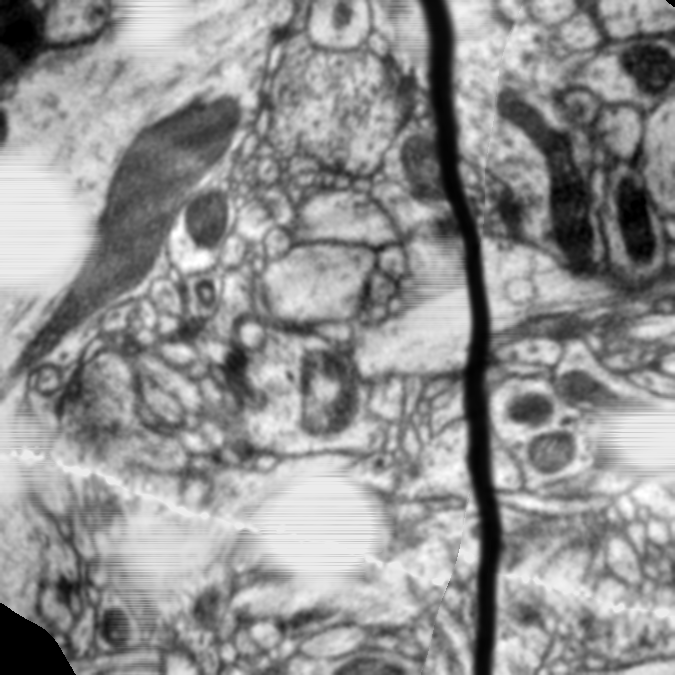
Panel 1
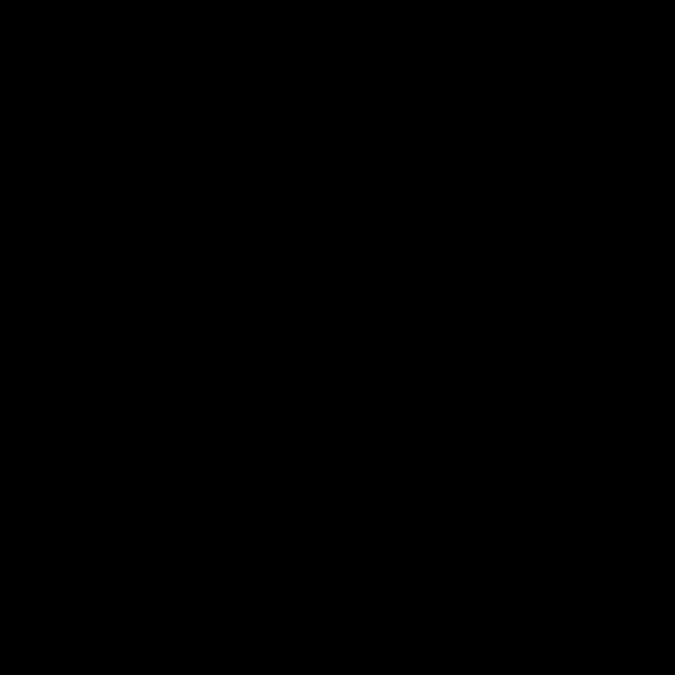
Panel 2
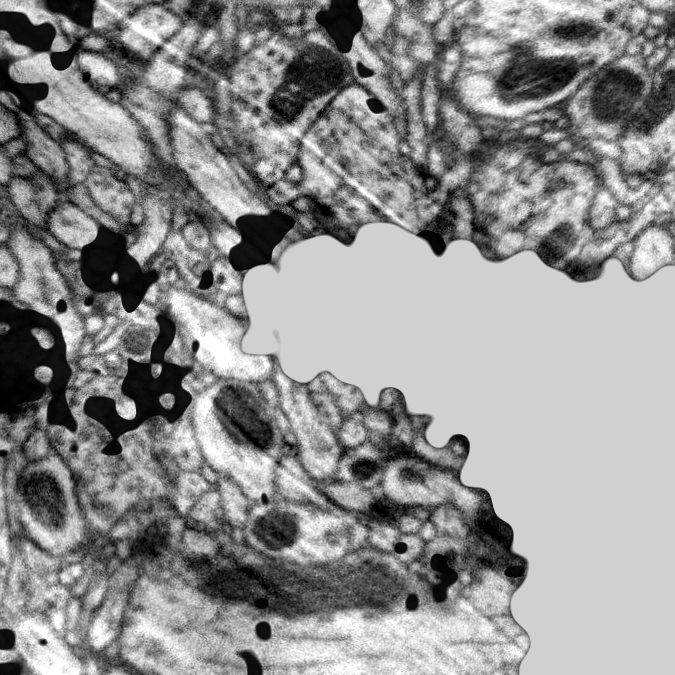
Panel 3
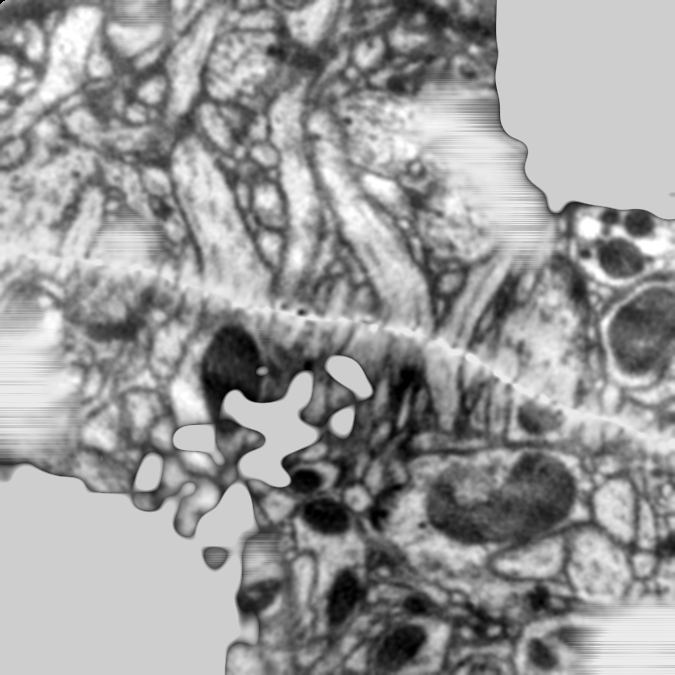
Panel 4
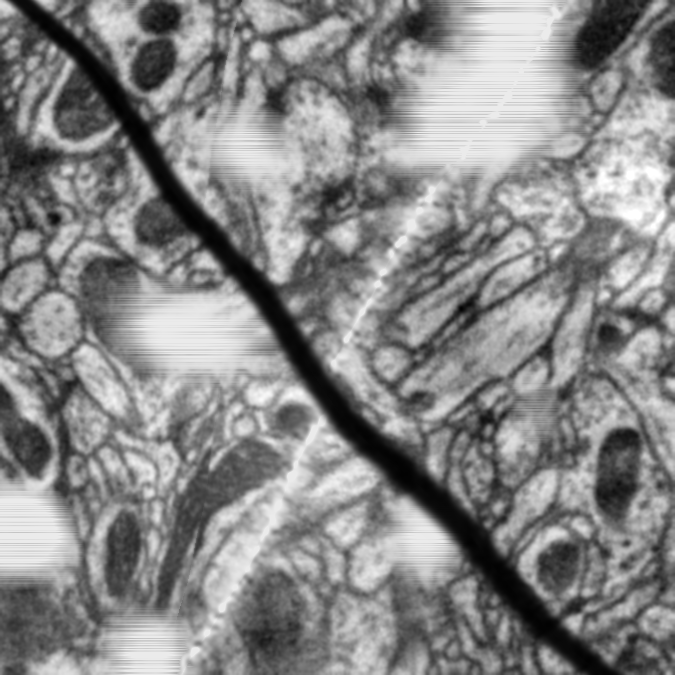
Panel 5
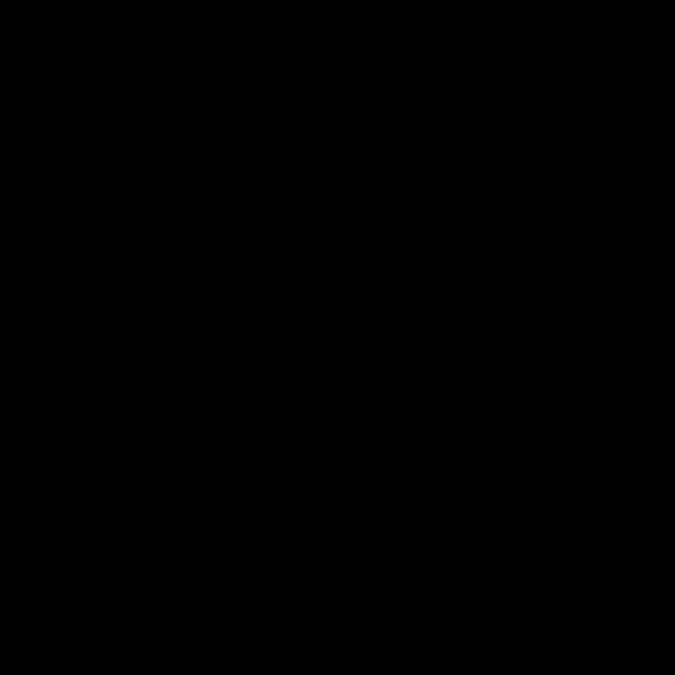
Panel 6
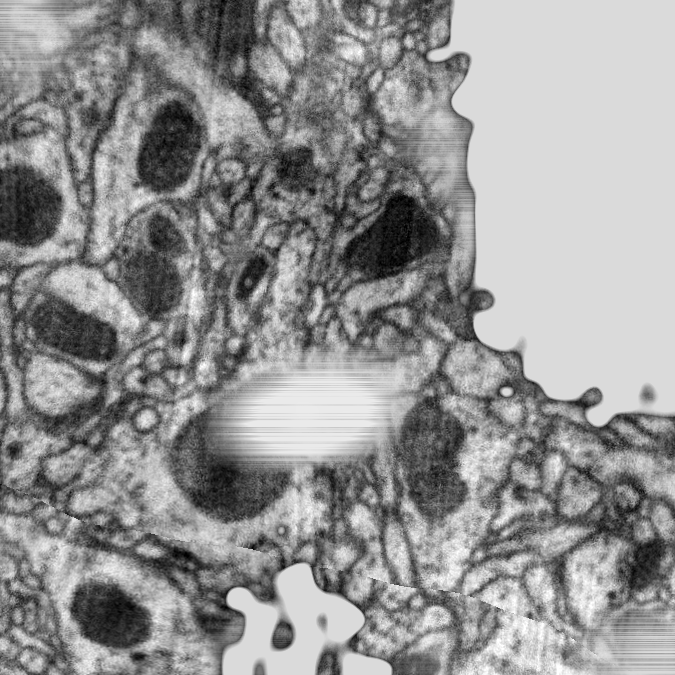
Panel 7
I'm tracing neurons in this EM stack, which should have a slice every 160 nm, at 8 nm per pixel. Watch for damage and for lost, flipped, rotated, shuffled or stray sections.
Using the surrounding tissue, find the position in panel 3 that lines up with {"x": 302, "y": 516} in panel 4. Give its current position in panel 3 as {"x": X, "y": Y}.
{"x": 400, "y": 492}

